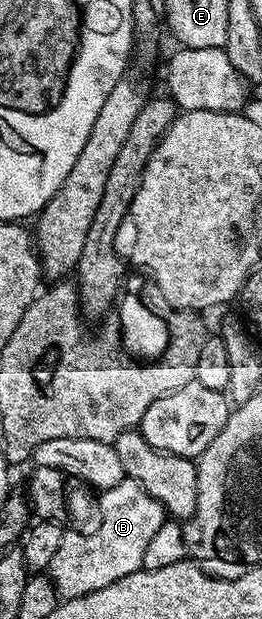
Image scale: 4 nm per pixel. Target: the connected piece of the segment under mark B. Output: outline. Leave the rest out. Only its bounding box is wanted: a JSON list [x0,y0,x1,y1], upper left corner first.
[49,478,165,600]

